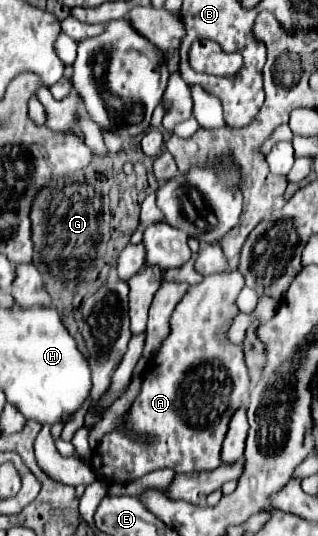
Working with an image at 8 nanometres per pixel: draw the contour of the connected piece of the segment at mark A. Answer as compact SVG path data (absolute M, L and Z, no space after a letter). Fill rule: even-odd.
M235 268L227 274L207 276L201 284L195 284L187 290L187 294L181 298L181 302L175 306L171 314L171 330L167 338L161 342L159 350L147 360L141 390L125 414L125 424L131 426L131 432L135 436L147 438L147 442L131 438L125 430L113 430L105 434L93 450L89 462L97 478L125 484L159 468L171 468L175 472L211 472L223 464L221 444L227 434L229 420L239 408L247 406L251 386L249 372L245 366L243 344L233 344L227 338L229 326L233 318L239 314L235 300L243 286L245 280Z

